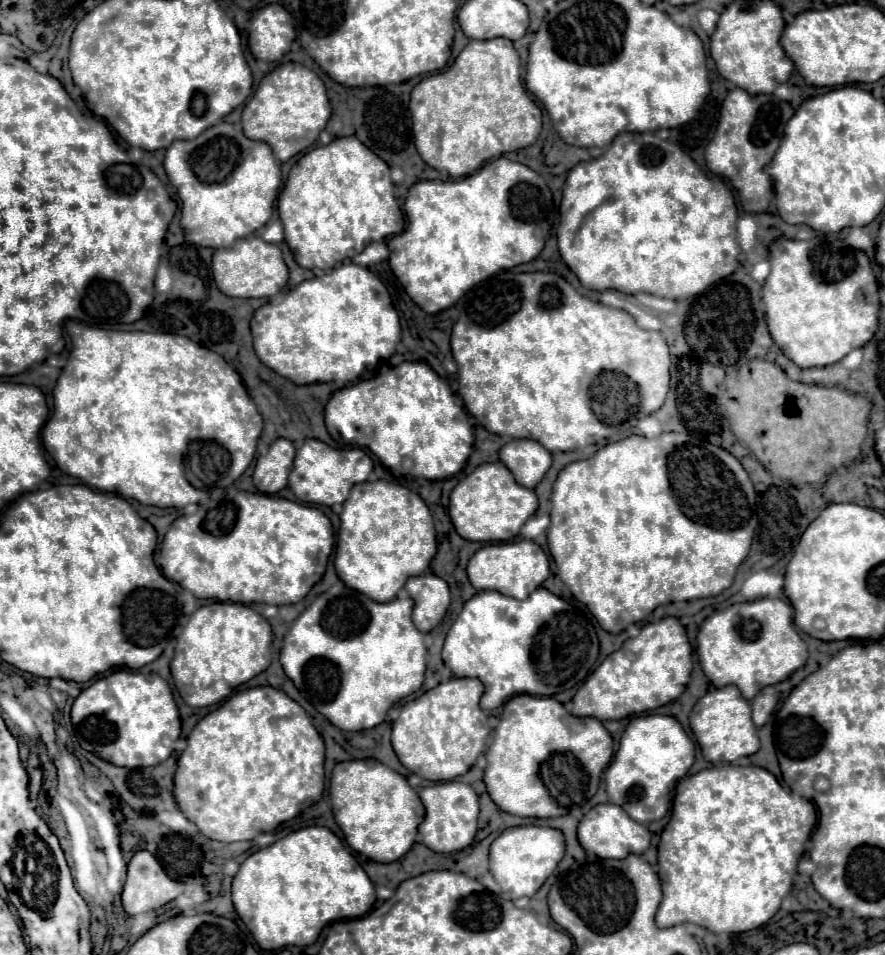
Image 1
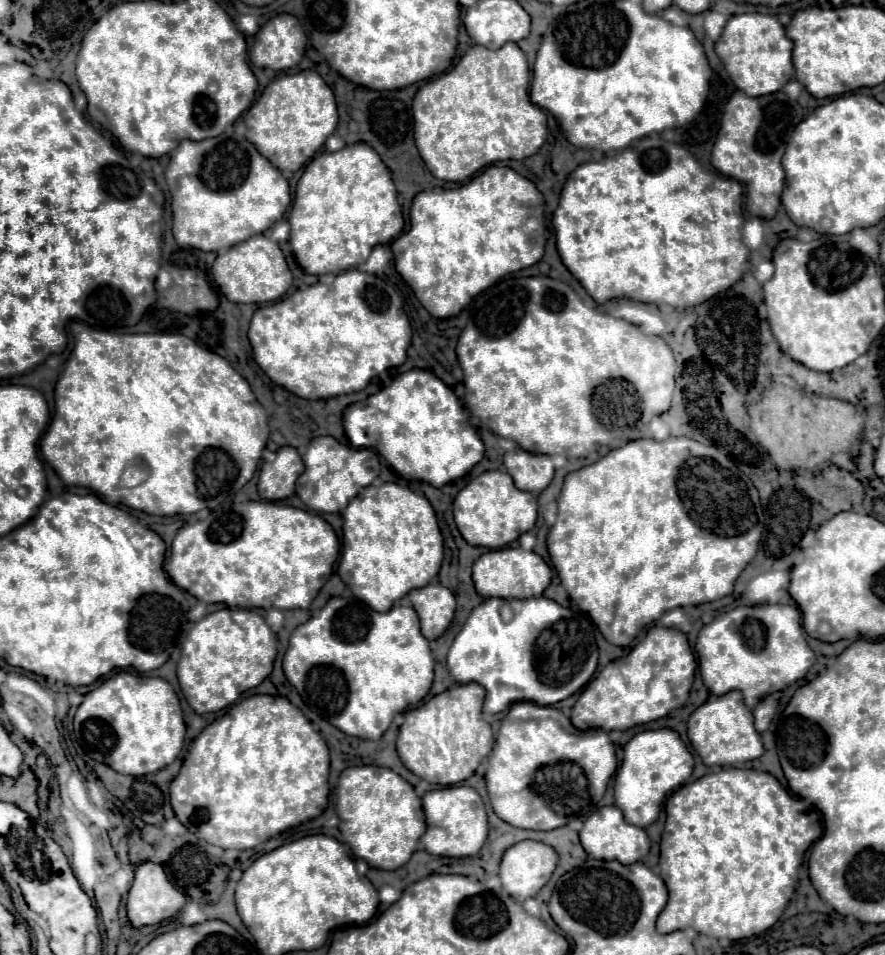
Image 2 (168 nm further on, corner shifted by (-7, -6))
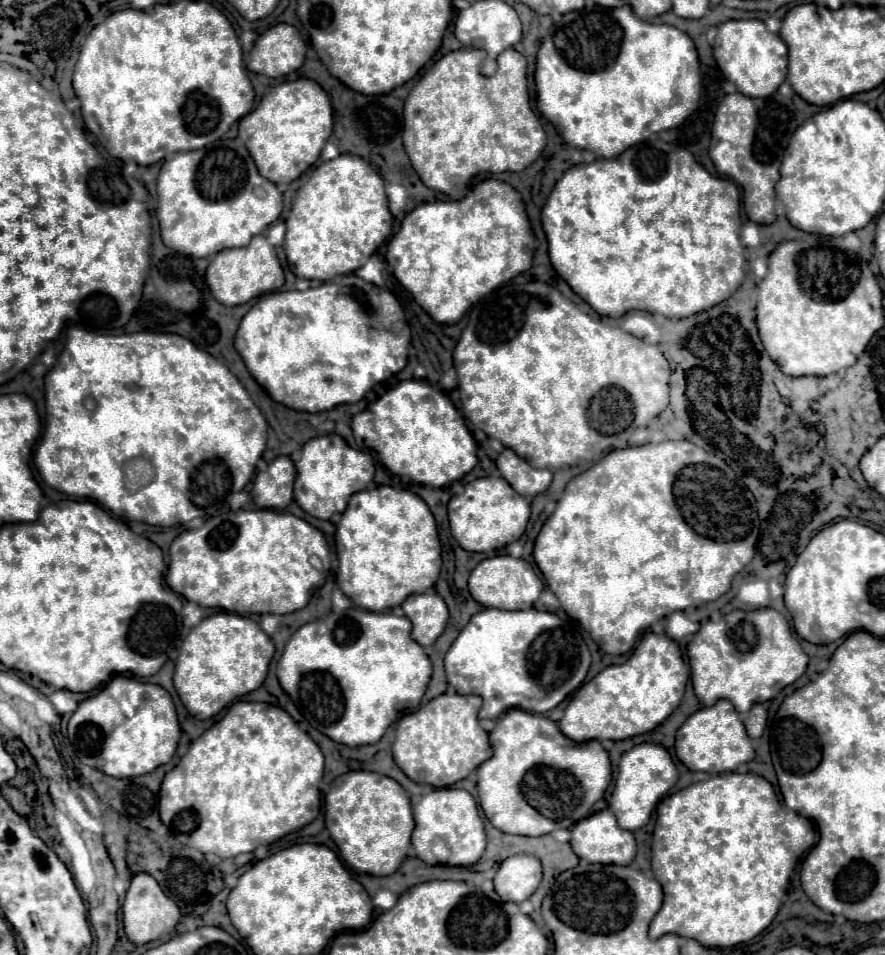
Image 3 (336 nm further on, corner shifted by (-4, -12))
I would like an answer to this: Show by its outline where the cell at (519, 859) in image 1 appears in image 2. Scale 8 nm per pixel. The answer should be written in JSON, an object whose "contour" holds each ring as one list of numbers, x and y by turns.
{"contour":[[534,840,518,842,502,856,498,872,502,888,516,902,524,902,526,898,536,896,538,890,550,880,556,862,558,856,554,848]]}

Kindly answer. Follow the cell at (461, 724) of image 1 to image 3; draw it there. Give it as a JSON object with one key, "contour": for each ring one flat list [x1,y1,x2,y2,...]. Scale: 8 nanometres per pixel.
{"contour":[[441,694,421,706,419,710,405,714,399,724,397,724,397,736,393,742,393,758,395,764,413,780,419,784,431,784,433,788,447,788,463,778,467,778,479,764,489,760,493,756,491,744,489,744,489,734,479,726,479,708,481,708,481,698,475,694]]}

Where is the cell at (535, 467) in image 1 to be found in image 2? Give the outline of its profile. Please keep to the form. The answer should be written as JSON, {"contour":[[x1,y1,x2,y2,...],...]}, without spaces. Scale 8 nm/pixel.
{"contour":[[522,448,506,452,504,466,508,474,514,478,514,484,526,492,542,492,554,476,554,464,550,456,530,454]]}

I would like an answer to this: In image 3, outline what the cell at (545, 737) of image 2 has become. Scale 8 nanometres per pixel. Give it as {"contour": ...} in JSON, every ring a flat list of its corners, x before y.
{"contour":[[511,708,503,718,497,720,495,730,489,734,493,756,477,768,477,790,479,804,489,822,507,834,521,836,543,836,559,828,571,828,583,816,591,814,597,800,603,798,611,784,611,760,599,740,573,742,561,734,559,726,539,714,531,714,519,708]]}

